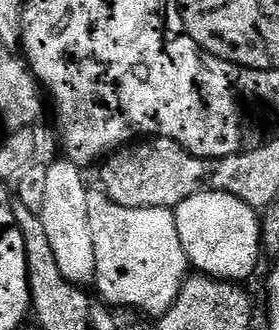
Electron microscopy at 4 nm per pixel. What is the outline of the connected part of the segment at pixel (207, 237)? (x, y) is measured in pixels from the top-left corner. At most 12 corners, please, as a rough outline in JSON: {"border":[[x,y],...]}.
{"border":[[228,192],[173,211],[188,265],[224,282],[254,274],[256,209]]}

